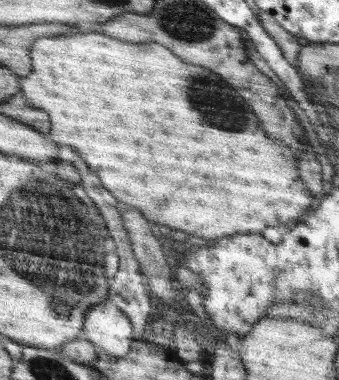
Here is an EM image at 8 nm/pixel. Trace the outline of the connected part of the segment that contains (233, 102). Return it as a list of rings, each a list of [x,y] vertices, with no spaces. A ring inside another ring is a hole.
[[[74,33],[71,35],[60,35],[55,37],[44,37],[35,42],[34,47],[30,50],[30,56],[33,60],[33,69],[27,76],[21,78],[21,92],[35,108],[47,111],[51,114],[53,128],[50,130],[50,138],[59,144],[75,148],[87,164],[97,170],[97,176],[101,178],[103,186],[151,186],[147,188],[147,196],[137,196],[139,204],[137,206],[147,220],[179,228],[183,233],[195,234],[203,239],[218,239],[221,237],[233,237],[233,234],[253,234],[253,232],[263,232],[269,226],[281,226],[281,224],[291,225],[293,222],[302,218],[311,206],[315,205],[314,193],[307,189],[306,182],[301,178],[301,172],[298,171],[298,162],[290,146],[283,141],[272,139],[263,129],[261,122],[254,110],[242,96],[233,96],[233,88],[223,82],[223,128],[221,128],[221,75],[201,66],[193,66],[177,58],[174,52],[163,48],[161,43],[131,43],[119,42],[115,38],[109,38],[109,35],[100,33]],[[163,156],[177,156],[179,166],[179,178],[165,180],[163,178]],[[153,186],[183,186],[183,192],[187,194],[195,190],[195,196],[165,196],[153,192]]]

